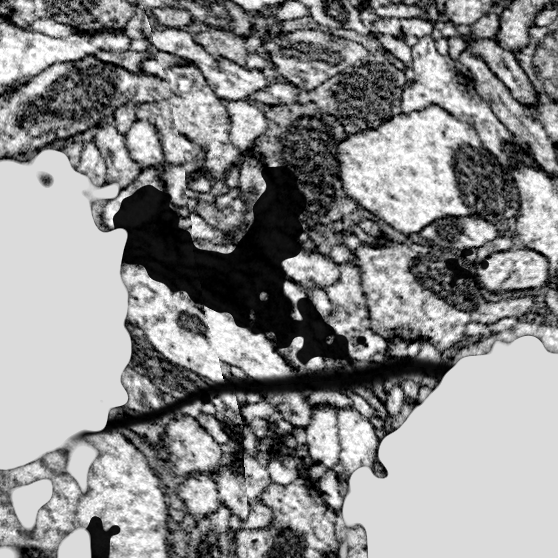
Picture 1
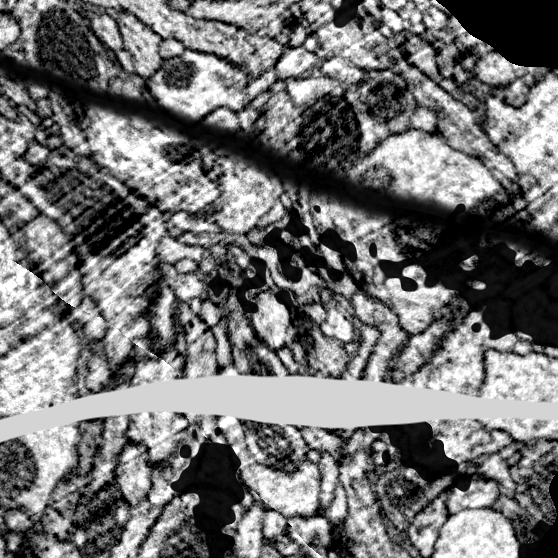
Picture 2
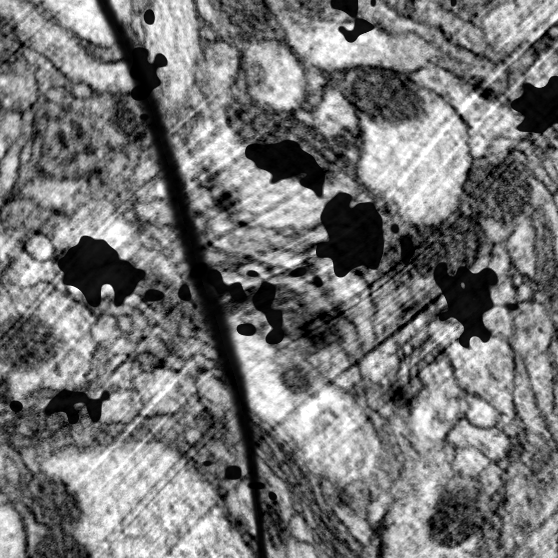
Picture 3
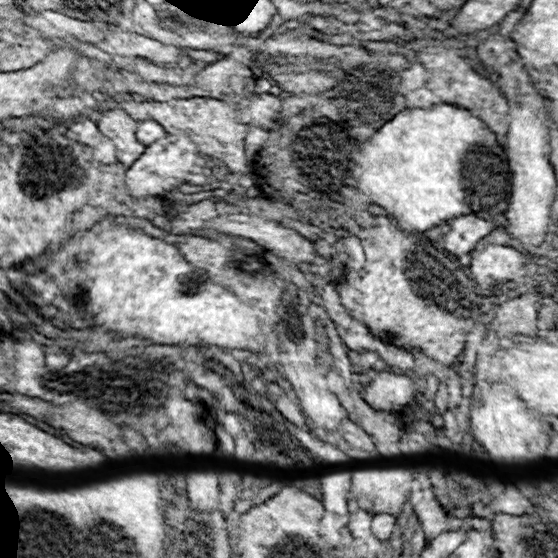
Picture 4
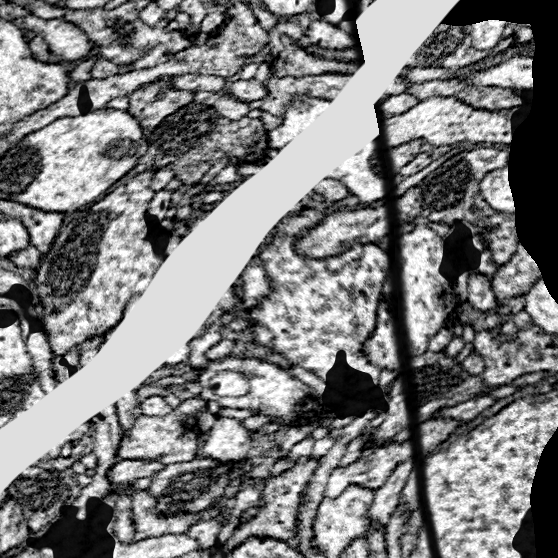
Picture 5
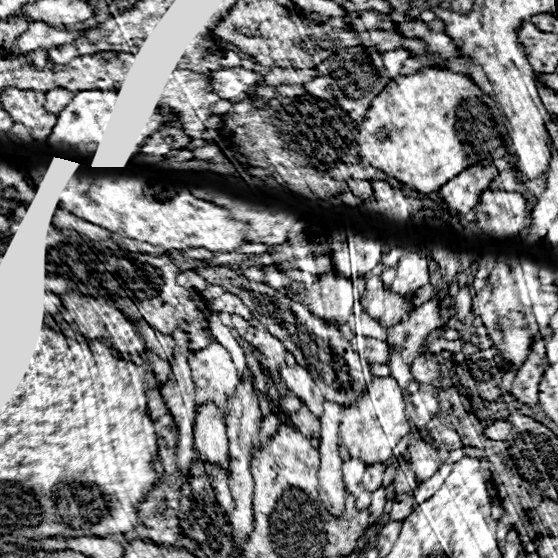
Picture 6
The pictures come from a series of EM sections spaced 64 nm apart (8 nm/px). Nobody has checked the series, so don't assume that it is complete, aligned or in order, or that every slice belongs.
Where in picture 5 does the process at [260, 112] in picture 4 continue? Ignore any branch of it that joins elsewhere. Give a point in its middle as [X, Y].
[252, 90]

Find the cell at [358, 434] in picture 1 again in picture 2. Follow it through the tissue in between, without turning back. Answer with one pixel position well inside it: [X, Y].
[289, 494]

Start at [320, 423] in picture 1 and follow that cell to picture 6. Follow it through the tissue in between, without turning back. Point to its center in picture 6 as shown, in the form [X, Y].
[330, 482]

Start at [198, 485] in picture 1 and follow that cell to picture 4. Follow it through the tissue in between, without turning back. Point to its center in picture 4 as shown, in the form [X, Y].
[202, 482]

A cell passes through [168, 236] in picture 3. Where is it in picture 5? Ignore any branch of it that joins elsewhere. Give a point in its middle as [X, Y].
[126, 470]

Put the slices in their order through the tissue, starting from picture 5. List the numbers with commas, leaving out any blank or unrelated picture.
5, 2, 6, 4, 3, 1

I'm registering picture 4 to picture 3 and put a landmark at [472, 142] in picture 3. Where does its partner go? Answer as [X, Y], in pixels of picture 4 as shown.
[423, 102]

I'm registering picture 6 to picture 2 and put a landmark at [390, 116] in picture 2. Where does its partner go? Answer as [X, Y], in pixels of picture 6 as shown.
[367, 85]

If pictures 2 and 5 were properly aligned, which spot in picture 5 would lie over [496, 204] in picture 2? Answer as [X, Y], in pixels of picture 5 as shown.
[29, 149]

